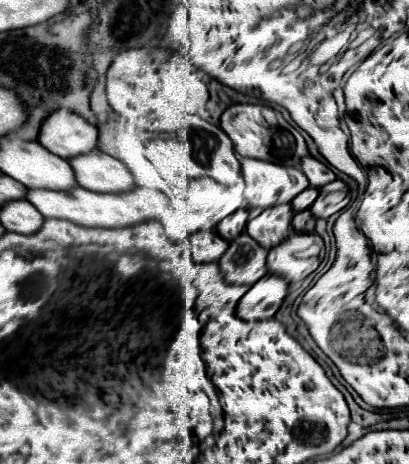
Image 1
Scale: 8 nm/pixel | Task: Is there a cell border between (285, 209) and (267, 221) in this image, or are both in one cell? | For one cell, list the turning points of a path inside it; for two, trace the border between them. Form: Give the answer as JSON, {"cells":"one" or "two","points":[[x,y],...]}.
{"cells":"one","points":[[272,216]]}

